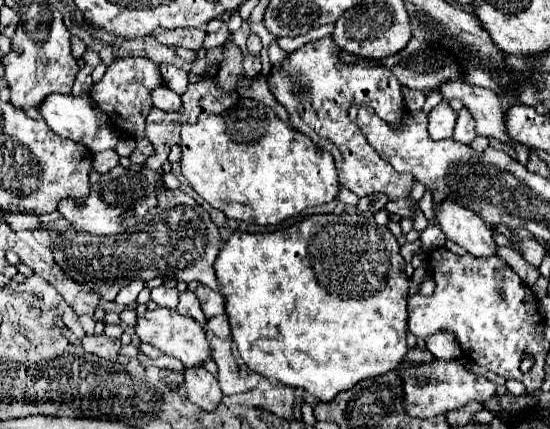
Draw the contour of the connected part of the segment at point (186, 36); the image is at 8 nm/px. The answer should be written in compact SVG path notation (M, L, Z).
M176 29L176 31L154 31L152 37L168 47L186 47L186 49L202 49L202 41L206 33L202 29L188 31L188 29Z

